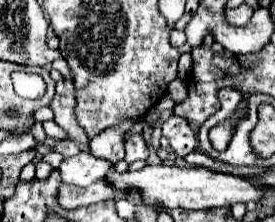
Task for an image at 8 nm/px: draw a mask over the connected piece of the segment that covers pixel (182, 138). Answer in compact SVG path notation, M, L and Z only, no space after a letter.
M171 116L163 122L163 136L169 140L171 148L177 152L177 156L185 158L189 152L197 148L197 136L187 120L179 116Z

